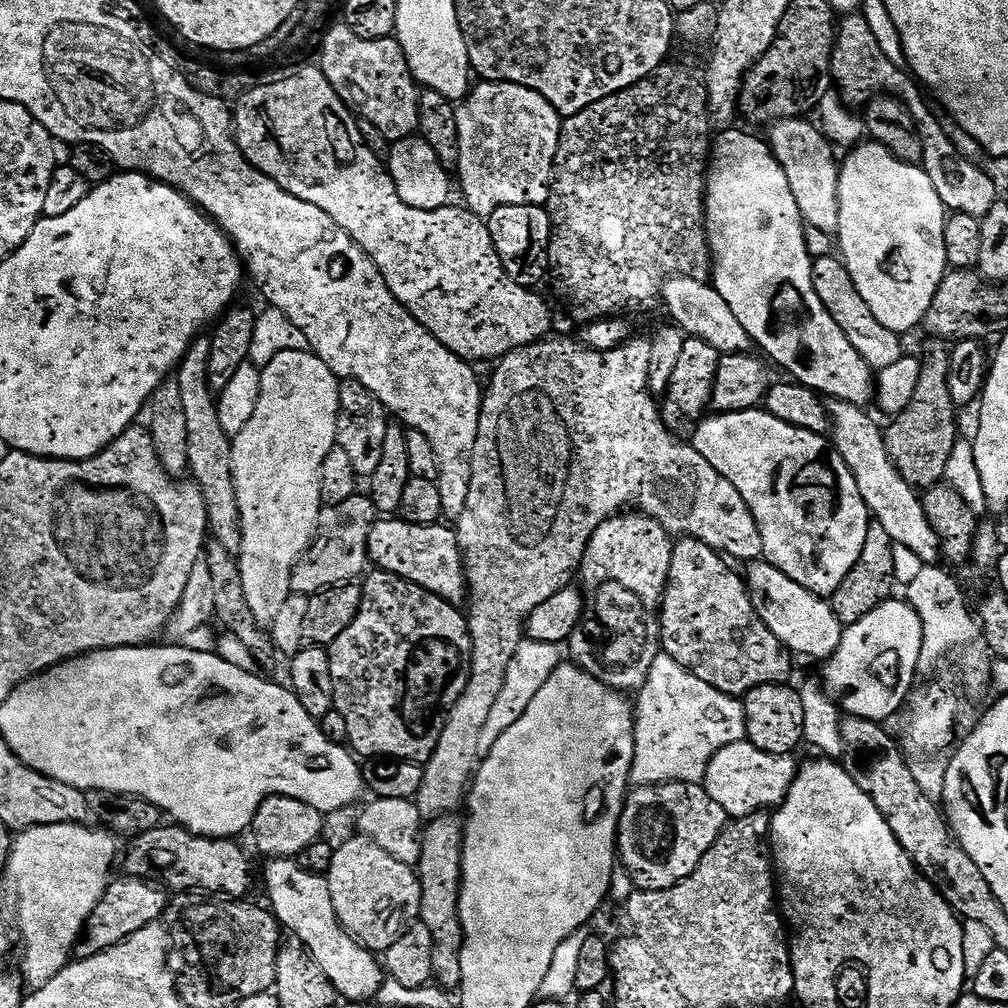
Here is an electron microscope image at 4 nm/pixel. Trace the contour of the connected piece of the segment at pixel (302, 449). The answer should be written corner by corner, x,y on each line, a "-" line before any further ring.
282,350
282,354
274,354
270,358
268,365
260,373
260,397
258,398
258,407
250,417
250,422
232,440
232,478
234,480
234,494
238,502
238,514
240,515
240,550
238,553
238,563
240,565
240,574
242,576
242,591
246,594
246,606
250,606
250,614
254,616
257,623
261,626
269,626
284,612
284,607
288,604
288,596
293,595
292,591
292,571
294,566
300,560
300,555
308,549
312,543
312,537
316,535
316,523
320,517
322,501
320,499
320,471
322,462
326,462
326,454
337,447
336,427
338,426
338,410
340,409
340,386
341,381
318,358
312,351
303,352
302,350

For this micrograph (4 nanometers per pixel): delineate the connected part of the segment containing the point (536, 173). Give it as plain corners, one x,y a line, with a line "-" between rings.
480,82
456,108
460,192
469,212
488,217
502,206
547,205
552,193
562,117
534,90

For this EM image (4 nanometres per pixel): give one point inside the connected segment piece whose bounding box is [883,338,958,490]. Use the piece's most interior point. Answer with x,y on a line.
922,437

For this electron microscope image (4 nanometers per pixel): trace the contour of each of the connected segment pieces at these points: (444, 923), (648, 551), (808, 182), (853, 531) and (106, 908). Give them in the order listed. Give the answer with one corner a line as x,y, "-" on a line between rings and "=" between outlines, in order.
445,814
427,821
420,837
420,861
414,866
422,888
418,918
430,930
434,941
431,950
433,979
448,992
457,991
461,984
461,950
464,945
459,914
462,820
457,816
=
628,510
612,516
590,538
580,563
578,584
584,597
584,615
566,641
571,663
616,692
635,693
650,674
654,658
662,655
660,646
660,604
668,585
672,565
673,537
652,516
=
808,118
776,121
770,128
772,132
770,147
782,170
786,170
786,182
790,182
794,202
798,202
798,210
805,225
835,233
838,226
838,182
840,181
840,169
835,156
837,153
833,144
822,135
819,127
810,121
=
767,410
721,412
709,415
707,418
701,419
691,436
692,447
698,450
698,454
702,454
702,458
706,458
706,462
710,462
710,466
714,466
714,470
718,470
718,474
722,474
722,478
726,478
732,483
734,490
738,490
738,494
742,494
742,502
746,502
750,514
754,514
758,534
762,534
763,559
782,574
786,574
786,578
794,578
794,582
798,582
798,586
806,586
806,590
810,590
814,594
831,598
838,590
838,586
842,586
842,578
846,578
846,574
850,574
850,570
854,570
854,562
858,562
858,558
862,554
862,546
866,542
866,530
870,523
870,513
866,502
862,502
862,494
858,494
858,482
854,482
854,474
850,474
846,462
836,452
829,437
819,436
810,430
802,430
798,426
790,426
786,422
782,422
782,418
774,418
=
121,875
113,879
108,886
108,893
98,902
94,914
84,927
84,935
76,946
75,955
83,958
102,954
102,950
110,950
110,946
118,946
130,934
138,934
138,930
146,930
146,926
157,923
168,910
169,893
155,883
139,880
133,876

